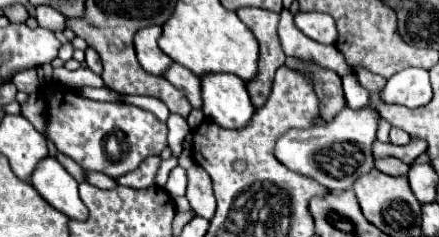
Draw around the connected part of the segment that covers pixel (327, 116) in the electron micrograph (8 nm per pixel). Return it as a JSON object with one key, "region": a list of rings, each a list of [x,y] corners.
{"region":[[[287,57],[285,65],[290,69],[295,69],[305,73],[310,79],[313,79],[315,93],[321,103],[321,117],[329,123],[333,117],[345,109],[345,97],[341,89],[341,77],[333,73],[331,69],[319,69],[319,65],[309,63],[294,57]]]}

